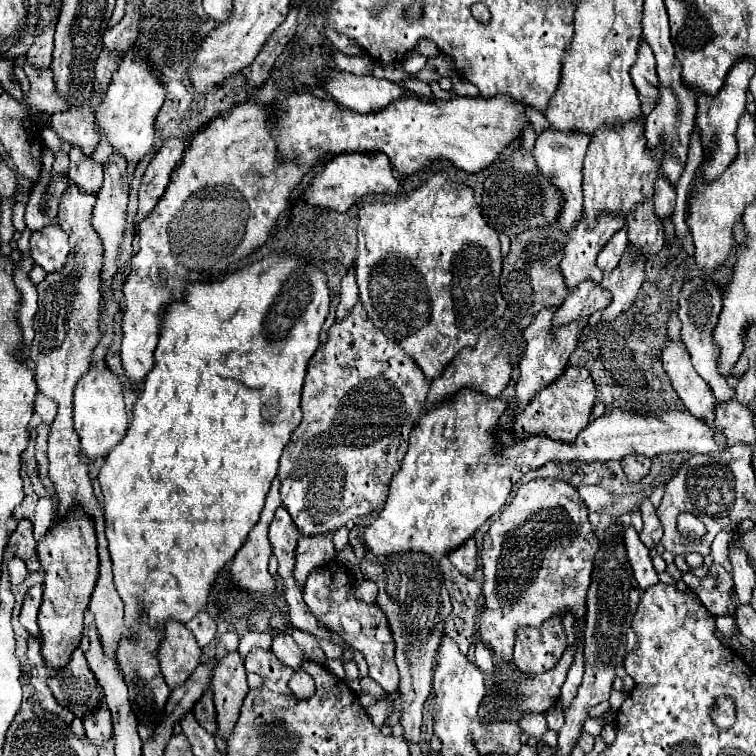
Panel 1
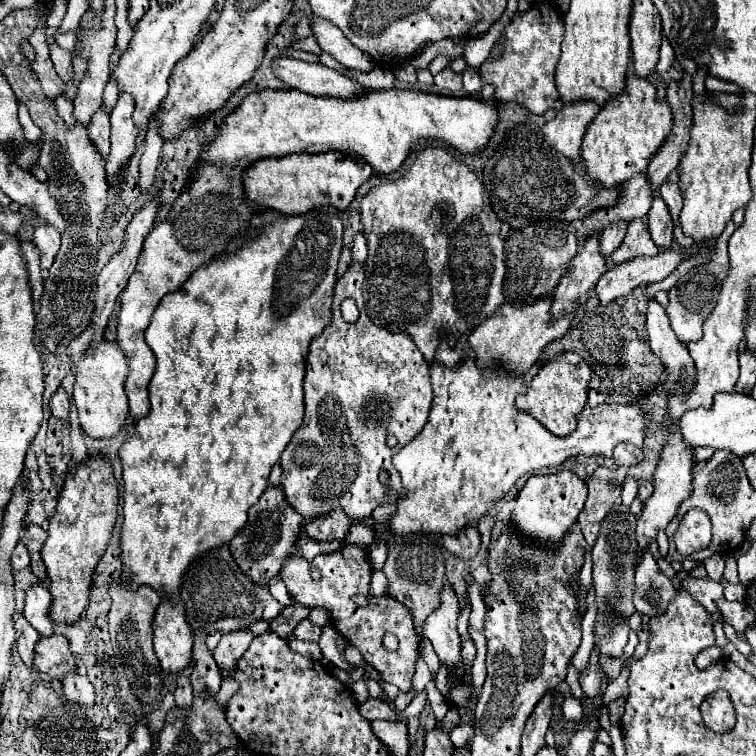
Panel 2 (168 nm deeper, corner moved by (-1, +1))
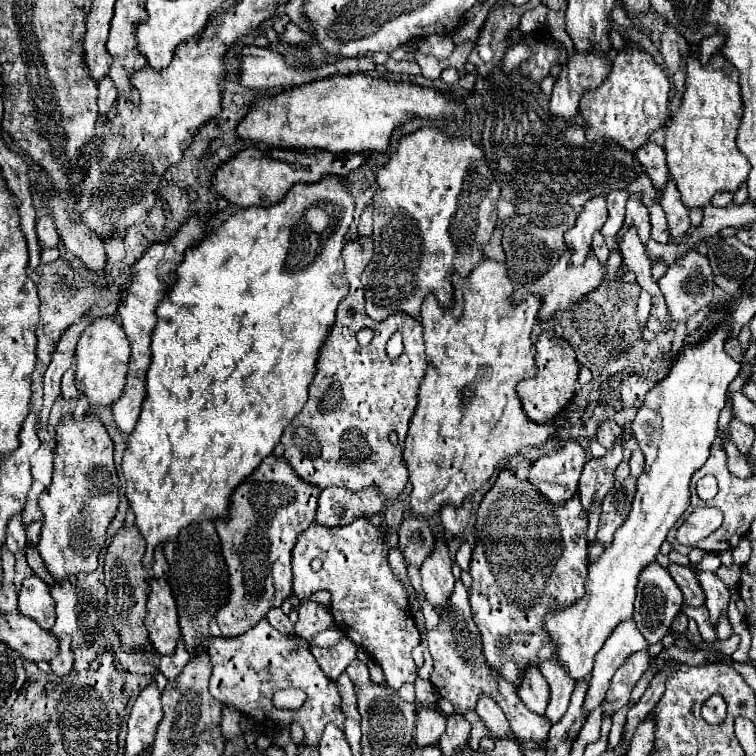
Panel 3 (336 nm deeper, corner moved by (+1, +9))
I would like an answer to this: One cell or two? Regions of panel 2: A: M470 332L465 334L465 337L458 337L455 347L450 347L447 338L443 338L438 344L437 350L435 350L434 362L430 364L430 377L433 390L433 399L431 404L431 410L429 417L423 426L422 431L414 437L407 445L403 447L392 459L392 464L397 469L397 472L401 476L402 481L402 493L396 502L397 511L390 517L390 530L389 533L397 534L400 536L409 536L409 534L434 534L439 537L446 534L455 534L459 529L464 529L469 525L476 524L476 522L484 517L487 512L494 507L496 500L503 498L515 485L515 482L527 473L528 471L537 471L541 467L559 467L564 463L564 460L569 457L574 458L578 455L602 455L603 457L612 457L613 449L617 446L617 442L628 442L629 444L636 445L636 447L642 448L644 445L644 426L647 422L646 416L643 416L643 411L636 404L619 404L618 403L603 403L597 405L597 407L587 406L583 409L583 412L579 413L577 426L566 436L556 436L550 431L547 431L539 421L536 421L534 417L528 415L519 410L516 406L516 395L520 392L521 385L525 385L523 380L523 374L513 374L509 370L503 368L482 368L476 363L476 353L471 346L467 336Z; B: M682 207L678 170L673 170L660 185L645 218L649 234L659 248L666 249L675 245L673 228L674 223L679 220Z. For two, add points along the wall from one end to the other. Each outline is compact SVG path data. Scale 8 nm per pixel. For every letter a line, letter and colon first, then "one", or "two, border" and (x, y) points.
A: one
B: two, border (657, 194), (665, 203), (674, 222)

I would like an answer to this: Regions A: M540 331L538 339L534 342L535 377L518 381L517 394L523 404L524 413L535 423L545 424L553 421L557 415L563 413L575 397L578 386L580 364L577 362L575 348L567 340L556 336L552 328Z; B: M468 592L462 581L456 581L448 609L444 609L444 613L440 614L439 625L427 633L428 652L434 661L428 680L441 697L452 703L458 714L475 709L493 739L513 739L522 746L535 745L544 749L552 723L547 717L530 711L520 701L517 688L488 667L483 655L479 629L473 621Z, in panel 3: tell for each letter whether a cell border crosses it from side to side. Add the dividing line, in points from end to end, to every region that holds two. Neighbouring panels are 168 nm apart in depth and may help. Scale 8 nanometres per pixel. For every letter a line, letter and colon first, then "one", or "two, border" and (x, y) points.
A: one
B: two, border (474, 708), (477, 698), (482, 693), (486, 693), (501, 709), (509, 723), (513, 738)

